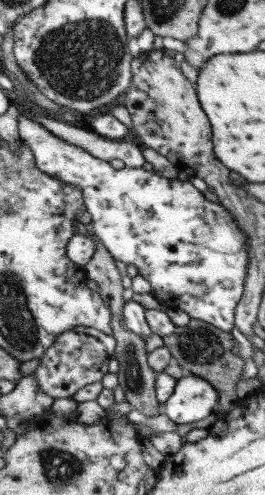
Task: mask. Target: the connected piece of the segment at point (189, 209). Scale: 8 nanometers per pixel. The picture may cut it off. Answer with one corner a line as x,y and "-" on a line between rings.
19,116
17,119
17,127
21,141
25,142
31,148
32,154
34,155
34,168
48,173
51,177
60,179
63,183
81,189
84,207
91,213
92,220
89,227
91,227
92,233
101,241
101,244
103,244
115,260
118,259
119,261
123,261
126,265
135,265
138,269
138,273
151,284
151,293
153,293
157,299
161,300
164,305
167,305
169,308
177,307
177,309
182,309
186,311
191,318
210,323
223,331
230,332
234,328
235,310
244,292
249,246
247,246
247,238
244,231
240,230
234,216
231,215
229,211
220,203
213,203
205,199
205,196
189,182
189,179
185,181
179,180
179,178
168,179
158,175
154,170
147,171
142,167
131,168
124,166
123,169
113,169
108,161
97,159
84,149
63,141
57,135
51,133
46,127
43,127
40,123
37,123
31,118

